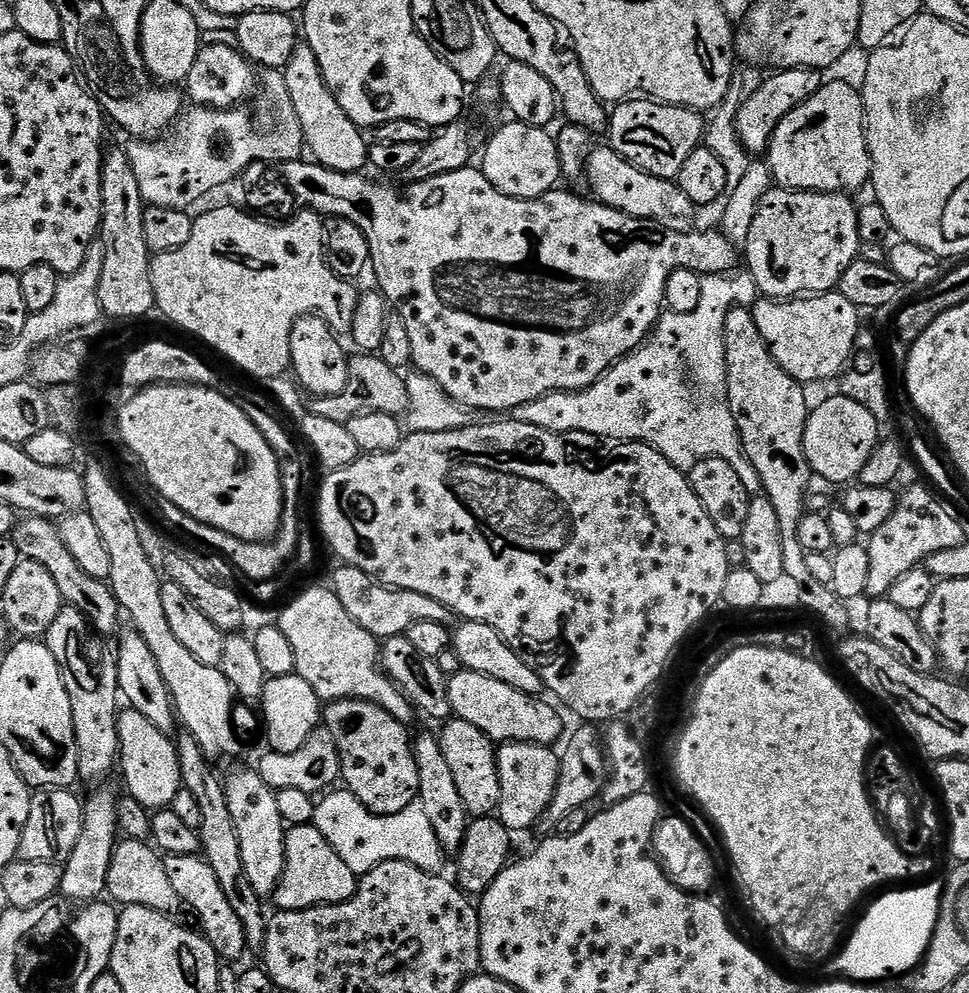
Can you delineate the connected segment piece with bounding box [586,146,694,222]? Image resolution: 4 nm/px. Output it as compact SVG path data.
M610 146L593 147L586 157L586 181L592 187L591 195L595 197L599 203L605 204L607 208L618 210L622 214L630 214L639 220L654 220L657 222L668 222L664 220L684 220L691 212L694 212L694 205L690 202L690 198L686 198L686 194L682 194L682 190L676 185L675 180L663 180L654 174L646 174L642 170L638 170L626 158L622 158Z

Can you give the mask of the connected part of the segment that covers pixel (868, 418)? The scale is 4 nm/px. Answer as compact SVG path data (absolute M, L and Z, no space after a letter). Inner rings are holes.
M833 394L829 400L813 407L808 413L806 430L804 431L804 449L808 465L813 473L832 484L844 484L855 481L860 475L862 466L870 462L870 454L874 454L877 444L881 443L882 425L876 421L874 414L866 410L866 406L858 406L850 398Z

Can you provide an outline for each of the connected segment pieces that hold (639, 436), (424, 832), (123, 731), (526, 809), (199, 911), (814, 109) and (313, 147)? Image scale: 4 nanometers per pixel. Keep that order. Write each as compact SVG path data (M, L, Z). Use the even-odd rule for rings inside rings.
M747 270L705 275L702 298L697 308L690 310L690 314L665 311L656 321L656 327L647 343L612 365L591 386L583 388L581 392L546 394L534 402L513 408L511 419L551 432L581 432L613 442L639 440L641 444L648 444L658 450L676 469L685 474L698 466L702 458L717 456L734 466L738 478L742 478L742 486L746 486L749 494L763 493L762 478L758 478L758 470L750 466L750 458L743 456L738 426L734 426L734 414L730 414L724 341L726 314L730 314L730 310L737 306L751 306L757 299L756 283ZM680 332L688 332L684 340L680 337Z
M329 791L323 797L325 800L315 805L311 823L315 824L322 838L334 846L338 858L342 858L342 862L346 862L352 872L369 872L375 864L381 864L384 860L405 860L423 872L439 873L443 869L440 867L446 860L446 854L440 848L434 826L430 826L426 810L422 810L420 803L406 806L406 810L398 814L376 816L352 792L336 791Z
M125 707L116 717L116 730L119 744L118 772L124 775L127 795L149 810L171 808L182 786L173 737L162 734L158 726L152 725L130 707Z
M504 742L496 754L498 782L502 782L502 798L498 819L509 832L519 834L538 825L544 819L544 811L554 798L554 790L560 773L560 757L551 747L526 742Z
M178 854L177 856L164 856L164 865L166 866L166 875L169 882L174 886L174 891L177 892L181 905L185 909L188 908L192 912L196 912L196 916L200 919L198 925L199 931L202 933L205 940L210 942L210 946L224 962L236 962L243 952L249 951L248 943L246 942L246 930L242 930L242 922L238 919L238 913L230 906L230 901L226 898L226 893L222 891L221 884L218 883L218 877L215 876L212 867L207 864L200 854Z
M844 80L821 83L810 99L802 102L774 130L766 153L766 163L772 170L772 179L779 187L797 192L838 192L856 194L872 178L872 159L868 149L868 130L864 122L864 98L859 87Z
M297 43L294 54L290 54L290 62L282 69L286 78L286 90L290 94L290 102L298 122L302 126L304 147L307 155L315 163L339 172L363 173L369 167L369 141L364 141L365 133L338 106L338 98L330 94L330 86L326 86L326 78L322 78L322 66L318 66L318 58L314 58L314 50L306 43Z

